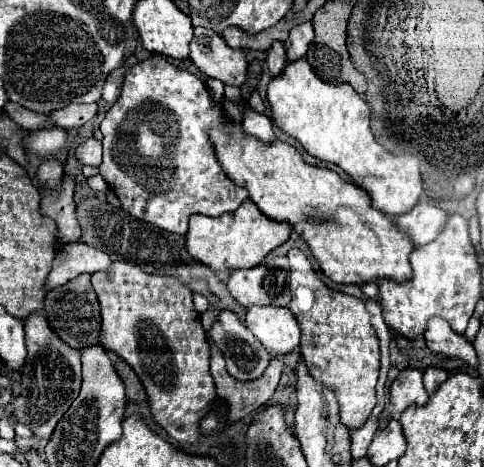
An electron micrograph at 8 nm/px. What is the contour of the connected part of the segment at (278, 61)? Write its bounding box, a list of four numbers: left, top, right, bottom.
[267,42,287,76]

